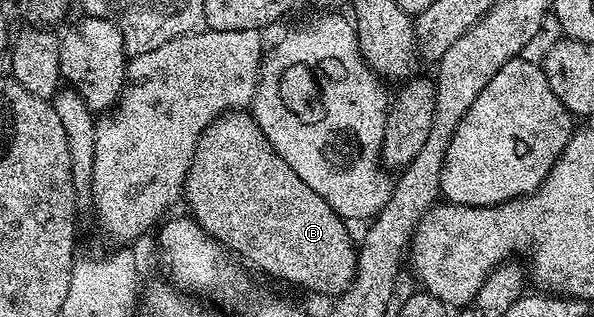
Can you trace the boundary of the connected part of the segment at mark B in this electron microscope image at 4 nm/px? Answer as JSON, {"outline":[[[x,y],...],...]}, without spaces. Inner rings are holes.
{"outline":[[[246,110],[229,111],[227,114],[219,116],[203,131],[202,137],[199,138],[195,146],[193,161],[189,165],[189,173],[183,182],[183,199],[185,204],[187,203],[188,209],[191,210],[188,211],[190,218],[194,219],[197,225],[201,225],[201,229],[209,237],[217,240],[228,252],[236,251],[245,262],[252,263],[257,270],[264,271],[265,274],[272,275],[273,278],[280,279],[283,283],[292,283],[295,287],[304,287],[305,290],[316,291],[319,295],[338,297],[347,290],[347,286],[353,281],[357,243],[356,240],[351,240],[351,235],[347,232],[348,224],[330,207],[325,201],[325,197],[317,197],[317,193],[313,193],[313,189],[309,189],[309,185],[305,185],[305,181],[301,181],[301,177],[297,177],[297,173],[293,173],[293,169],[289,169],[289,165],[285,165],[285,161],[276,153],[273,145],[269,145],[265,133],[261,133],[254,114],[248,113]]]}

